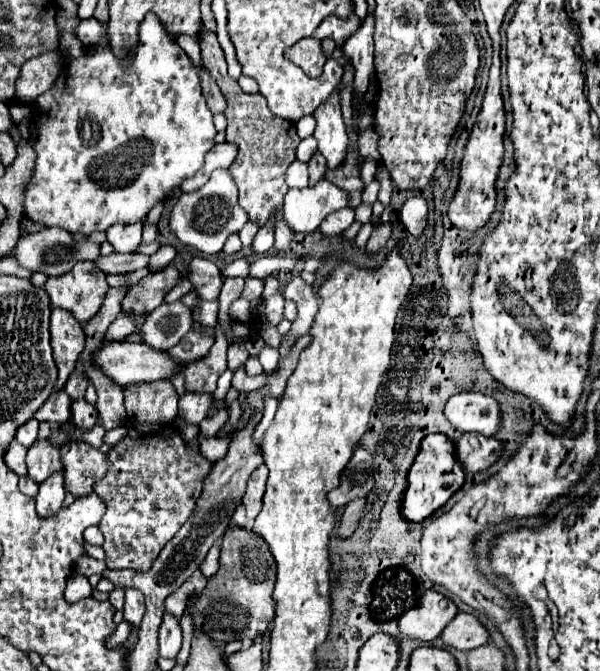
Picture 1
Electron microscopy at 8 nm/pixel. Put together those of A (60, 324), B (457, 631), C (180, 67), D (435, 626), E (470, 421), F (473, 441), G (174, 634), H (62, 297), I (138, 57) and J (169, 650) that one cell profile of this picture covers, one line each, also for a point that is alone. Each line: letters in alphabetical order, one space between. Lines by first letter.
A
B
C I
D
E
F
G J
H

